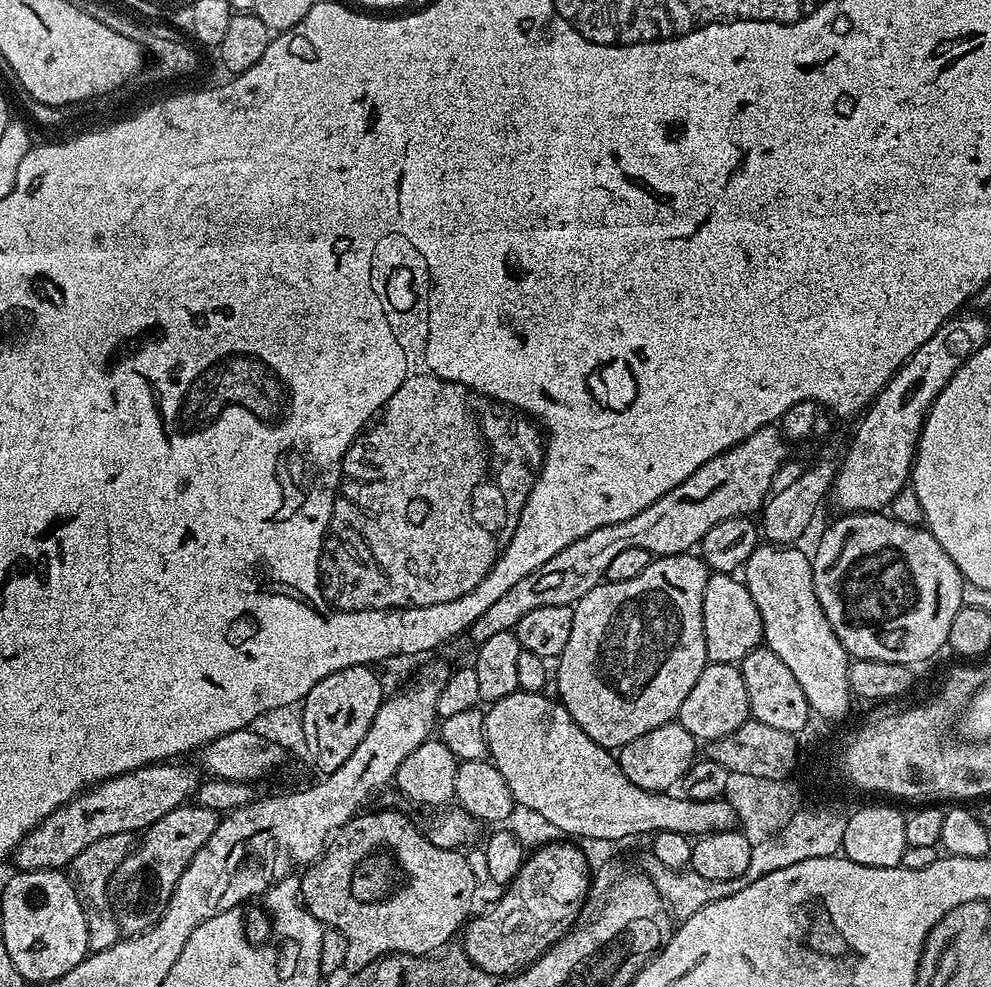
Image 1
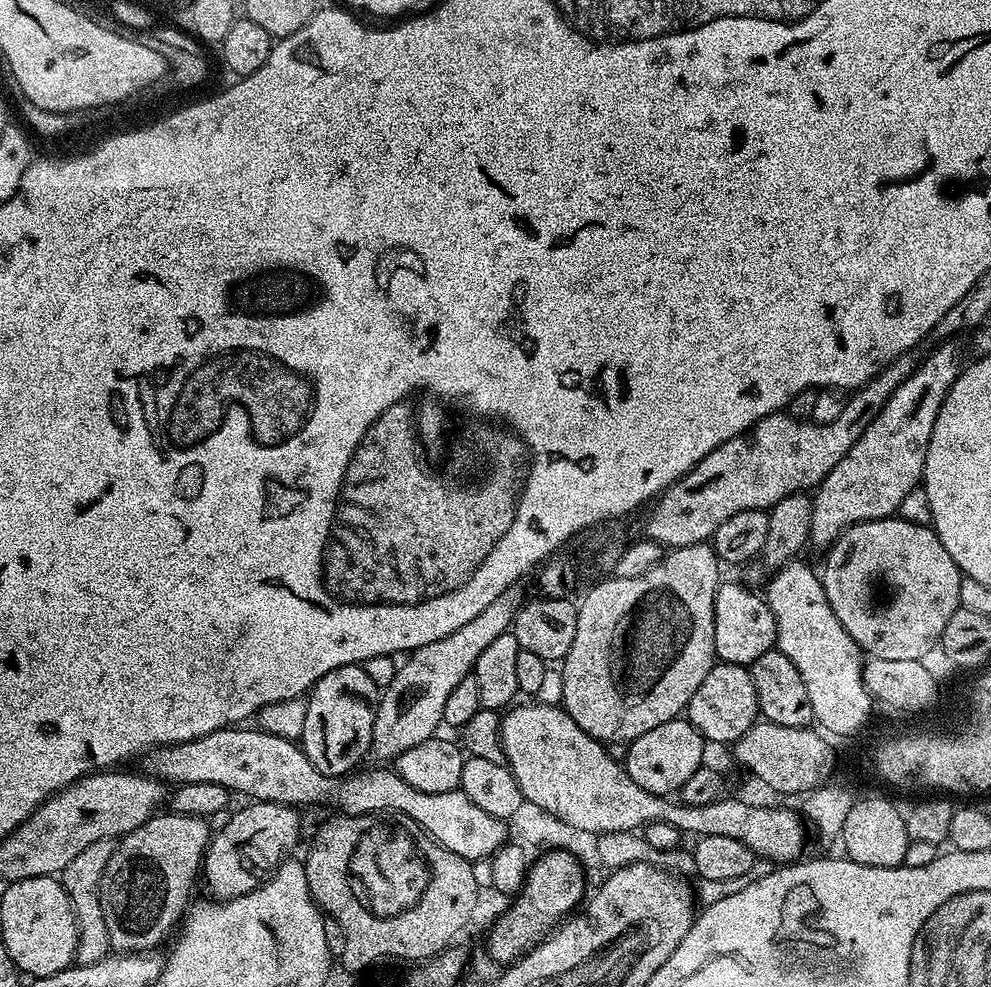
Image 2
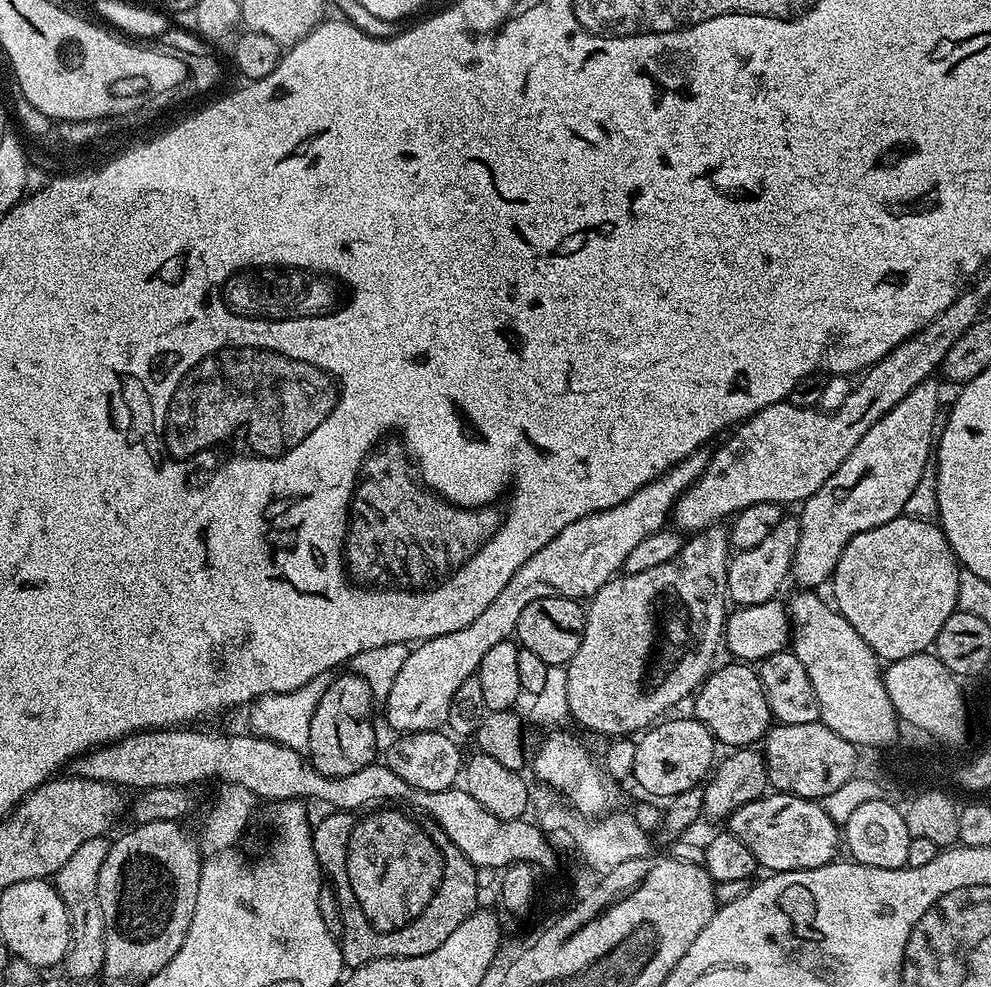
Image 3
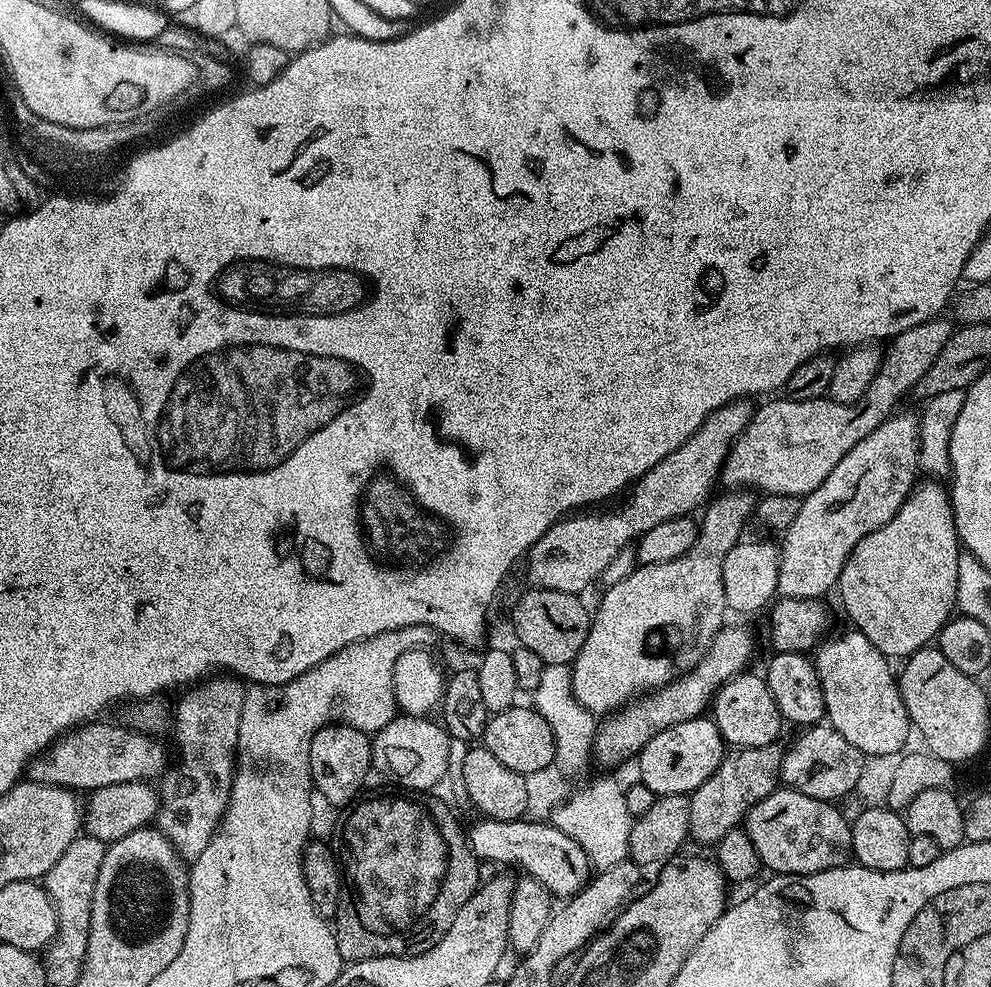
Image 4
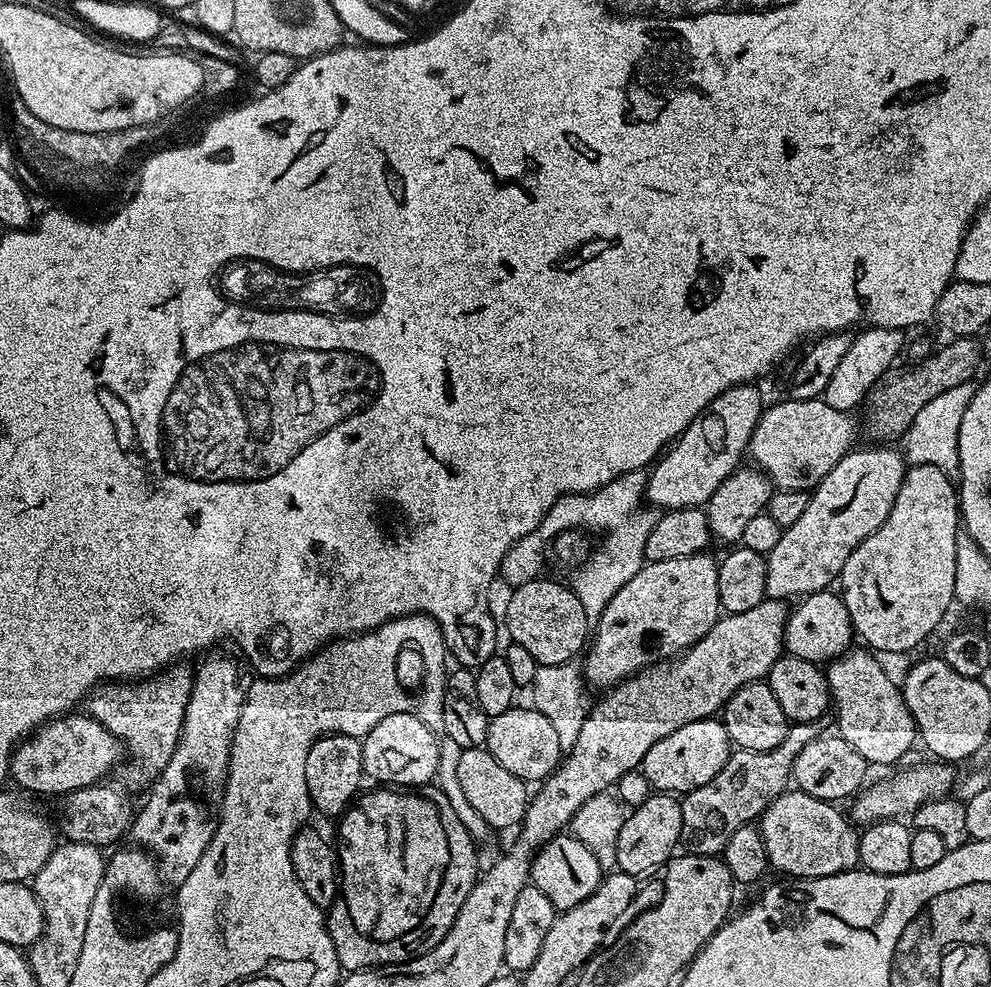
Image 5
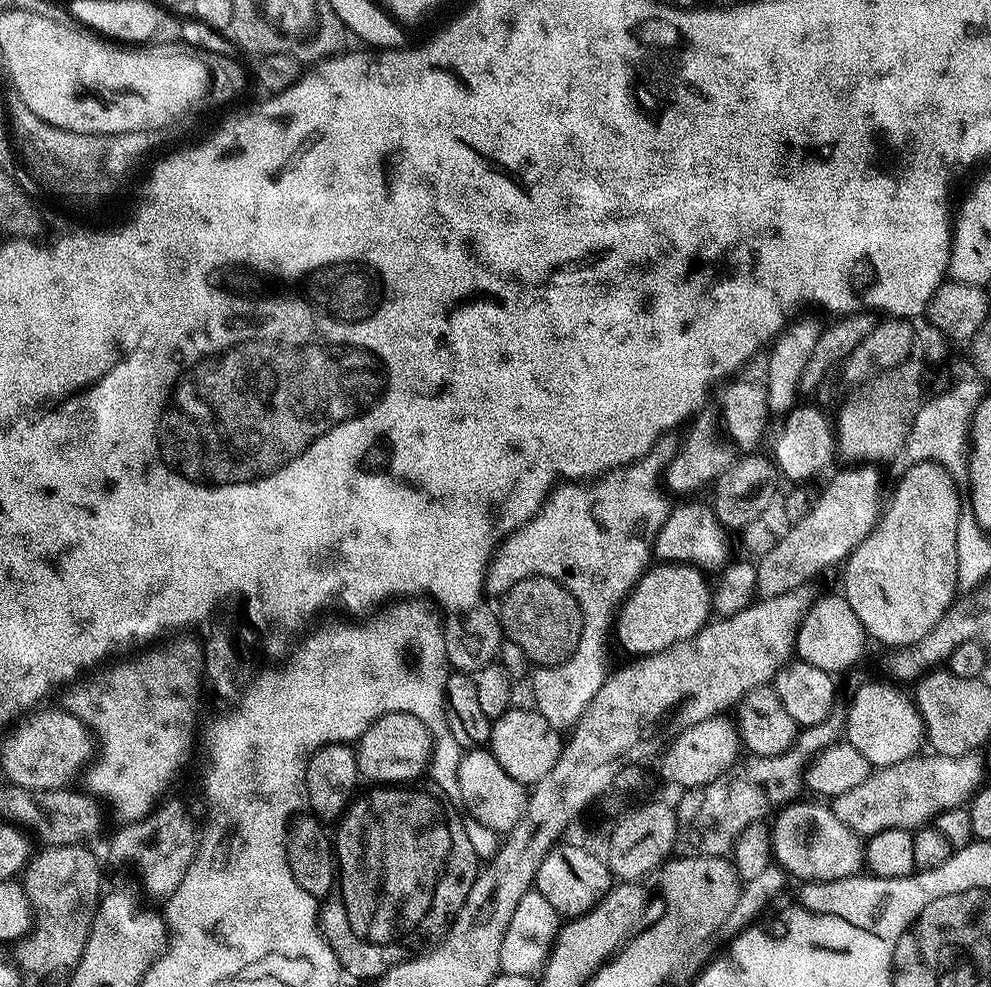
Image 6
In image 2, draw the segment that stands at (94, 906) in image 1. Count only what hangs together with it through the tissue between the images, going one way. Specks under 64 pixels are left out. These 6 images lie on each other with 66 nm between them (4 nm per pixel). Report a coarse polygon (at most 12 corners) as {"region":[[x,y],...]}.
{"region":[[115,839],[86,846],[62,873],[80,964],[113,951],[100,883]]}

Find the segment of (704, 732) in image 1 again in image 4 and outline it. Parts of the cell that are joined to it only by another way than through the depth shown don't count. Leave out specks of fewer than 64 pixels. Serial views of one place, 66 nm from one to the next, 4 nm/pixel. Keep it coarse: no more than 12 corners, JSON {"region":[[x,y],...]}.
{"region":[[763,675],[716,691],[710,719],[725,745],[777,743],[782,717]]}

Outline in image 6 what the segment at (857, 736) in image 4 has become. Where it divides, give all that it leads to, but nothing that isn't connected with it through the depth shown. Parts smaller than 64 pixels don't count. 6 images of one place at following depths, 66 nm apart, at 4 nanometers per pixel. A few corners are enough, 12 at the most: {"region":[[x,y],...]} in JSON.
{"region":[[864,686],[846,740],[877,769],[921,751],[911,695]]}

